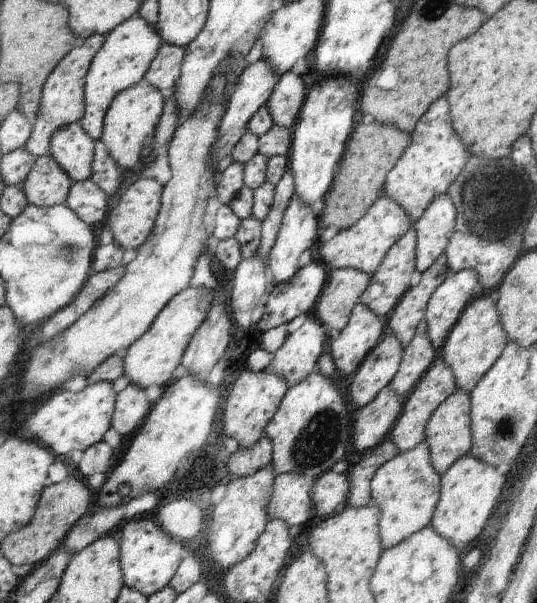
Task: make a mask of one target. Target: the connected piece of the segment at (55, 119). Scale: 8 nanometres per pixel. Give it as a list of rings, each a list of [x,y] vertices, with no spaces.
[[[100,34],[82,40],[81,44],[59,63],[47,79],[42,89],[42,107],[37,112],[32,136],[25,147],[36,158],[51,155],[51,140],[59,128],[82,121],[86,116],[86,77],[90,73],[91,65],[94,64],[95,55],[103,49],[106,40],[107,36]]]

